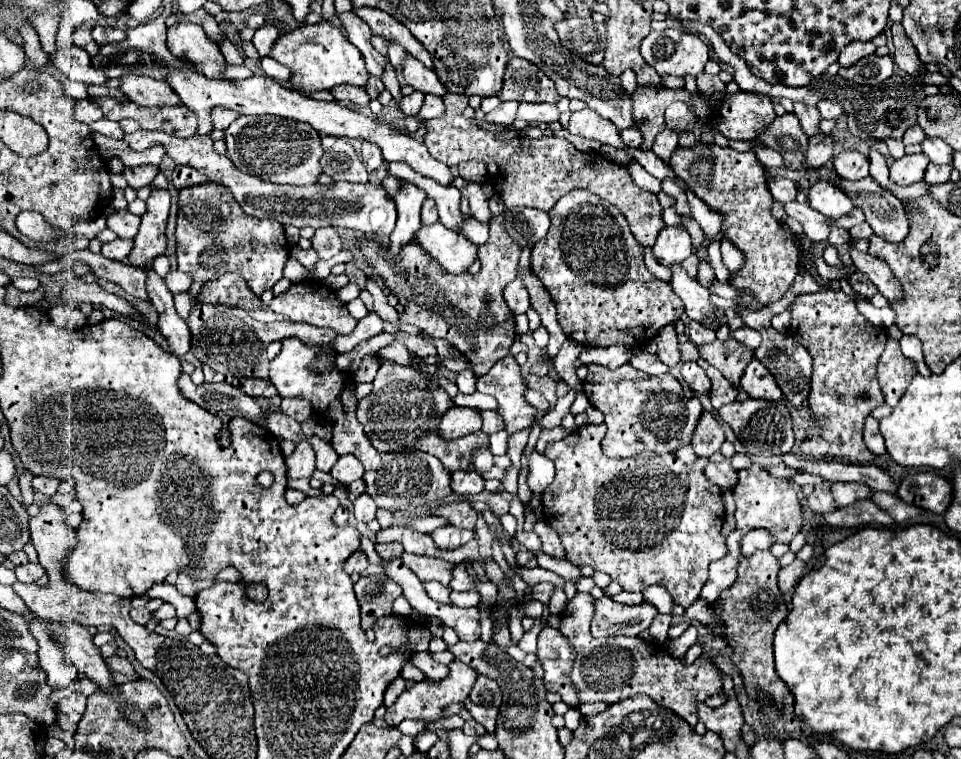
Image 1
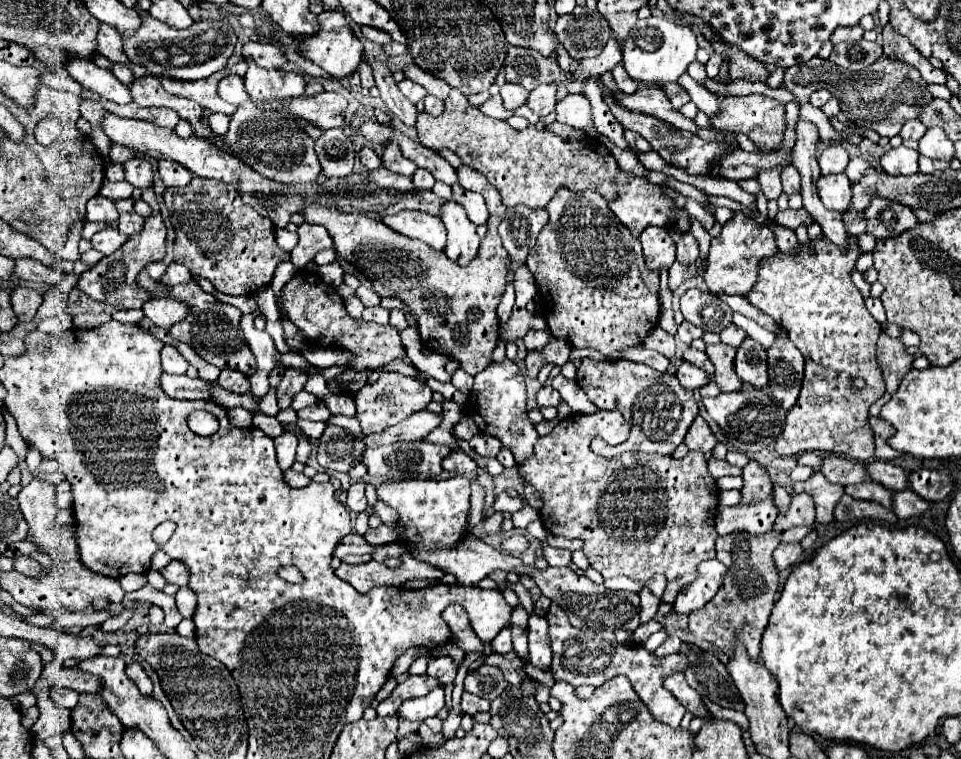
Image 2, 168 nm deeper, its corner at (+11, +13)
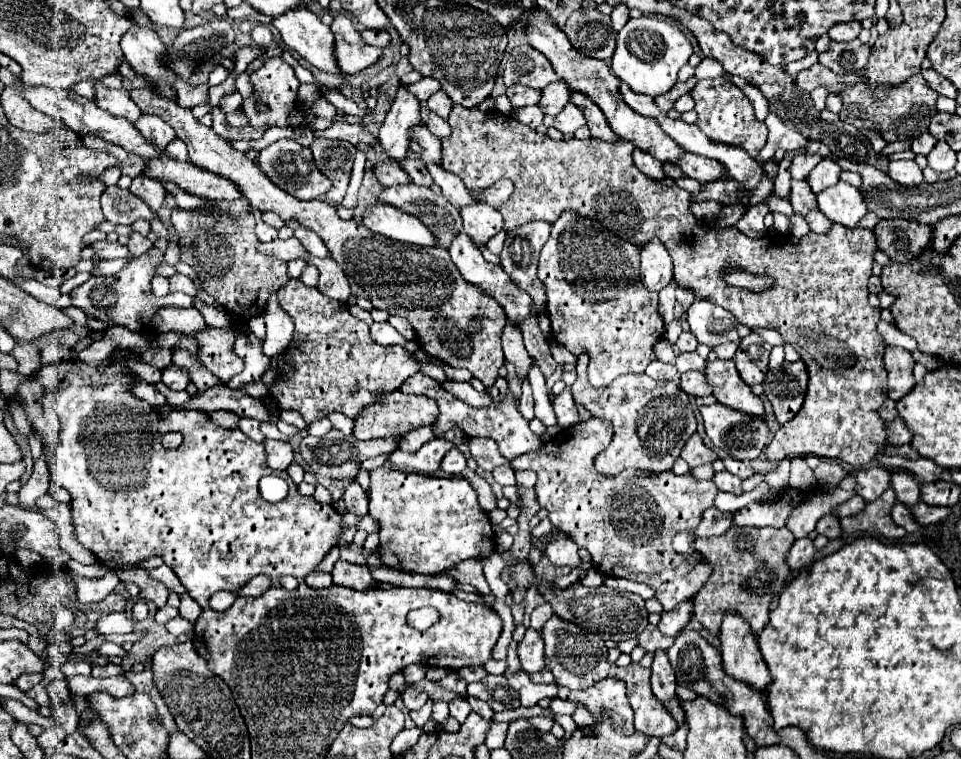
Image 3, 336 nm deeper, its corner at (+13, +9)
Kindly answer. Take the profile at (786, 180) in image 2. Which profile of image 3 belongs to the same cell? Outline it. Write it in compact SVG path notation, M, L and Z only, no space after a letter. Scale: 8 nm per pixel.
M792 179L792 191L790 191L790 203L798 215L806 215L812 211L816 205L816 195L810 191L810 185L806 181Z

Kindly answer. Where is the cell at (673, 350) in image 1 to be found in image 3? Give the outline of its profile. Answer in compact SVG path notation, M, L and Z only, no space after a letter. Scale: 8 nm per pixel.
M664 337L656 343L656 347L654 347L654 355L656 355L656 359L662 361L662 363L670 363L670 365L674 365L674 361L676 361L676 353L672 351L670 341L664 339Z

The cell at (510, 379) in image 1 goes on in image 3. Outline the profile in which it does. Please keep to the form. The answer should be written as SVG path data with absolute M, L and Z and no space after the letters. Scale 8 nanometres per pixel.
M414 373L412 377L408 377L402 387L400 387L402 393L420 393L420 395L426 395L430 399L434 399L440 407L440 419L432 425L434 429L434 435L440 437L444 431L448 431L448 427L460 427L468 437L490 437L498 443L498 449L500 453L506 457L506 459L514 459L518 455L524 455L528 451L534 451L538 447L542 447L542 439L538 435L534 435L528 427L528 421L522 417L522 413L518 411L518 399L512 397L512 393L508 391L506 397L500 401L500 403L490 403L486 407L470 407L466 405L464 401L448 395L432 377L424 375L424 373Z

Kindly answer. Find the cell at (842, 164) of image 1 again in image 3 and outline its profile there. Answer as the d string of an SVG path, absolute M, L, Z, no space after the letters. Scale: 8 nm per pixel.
M824 157L824 159L810 171L810 175L808 175L808 183L810 183L812 191L814 191L814 193L820 193L820 191L824 191L826 187L836 185L840 171L842 171L842 169L840 169L840 165L838 165L834 159Z

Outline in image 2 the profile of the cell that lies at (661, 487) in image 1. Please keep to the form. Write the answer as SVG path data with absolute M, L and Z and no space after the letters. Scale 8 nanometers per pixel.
M598 410L590 415L570 415L562 419L550 435L540 437L536 441L534 453L522 465L518 465L518 471L542 495L544 507L540 511L540 519L544 527L554 535L582 539L584 553L590 565L596 571L600 571L604 579L614 575L626 575L636 581L648 581L656 573L664 573L668 577L668 585L661 601L674 603L680 589L696 581L698 563L716 557L716 479L712 479L712 475L708 473L706 459L700 451L690 451L682 461L658 453L634 453L618 459L604 459L590 451L590 441L595 436L615 446L629 437L630 429L631 425L618 410Z

